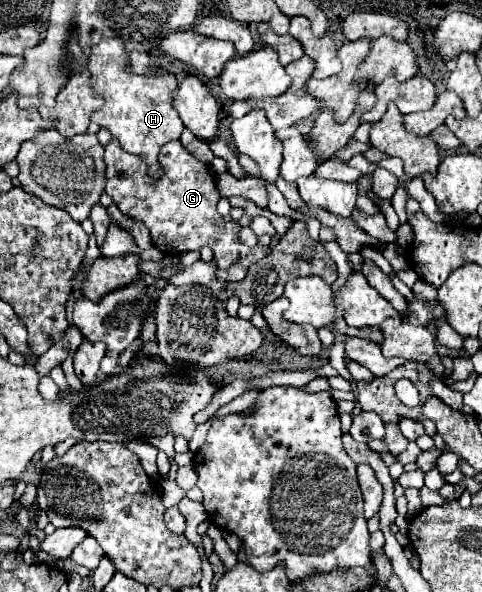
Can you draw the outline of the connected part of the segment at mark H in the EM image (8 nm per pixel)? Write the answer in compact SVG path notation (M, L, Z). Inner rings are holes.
M106 38L92 48L88 64L92 80L90 86L96 96L104 98L104 106L92 114L92 122L110 130L112 138L120 142L124 152L146 160L150 178L158 180L158 176L164 172L158 160L160 148L172 140L180 140L184 130L184 124L172 106L178 84L176 78L168 72L158 76L138 76L126 72L126 56L128 54L120 38Z

